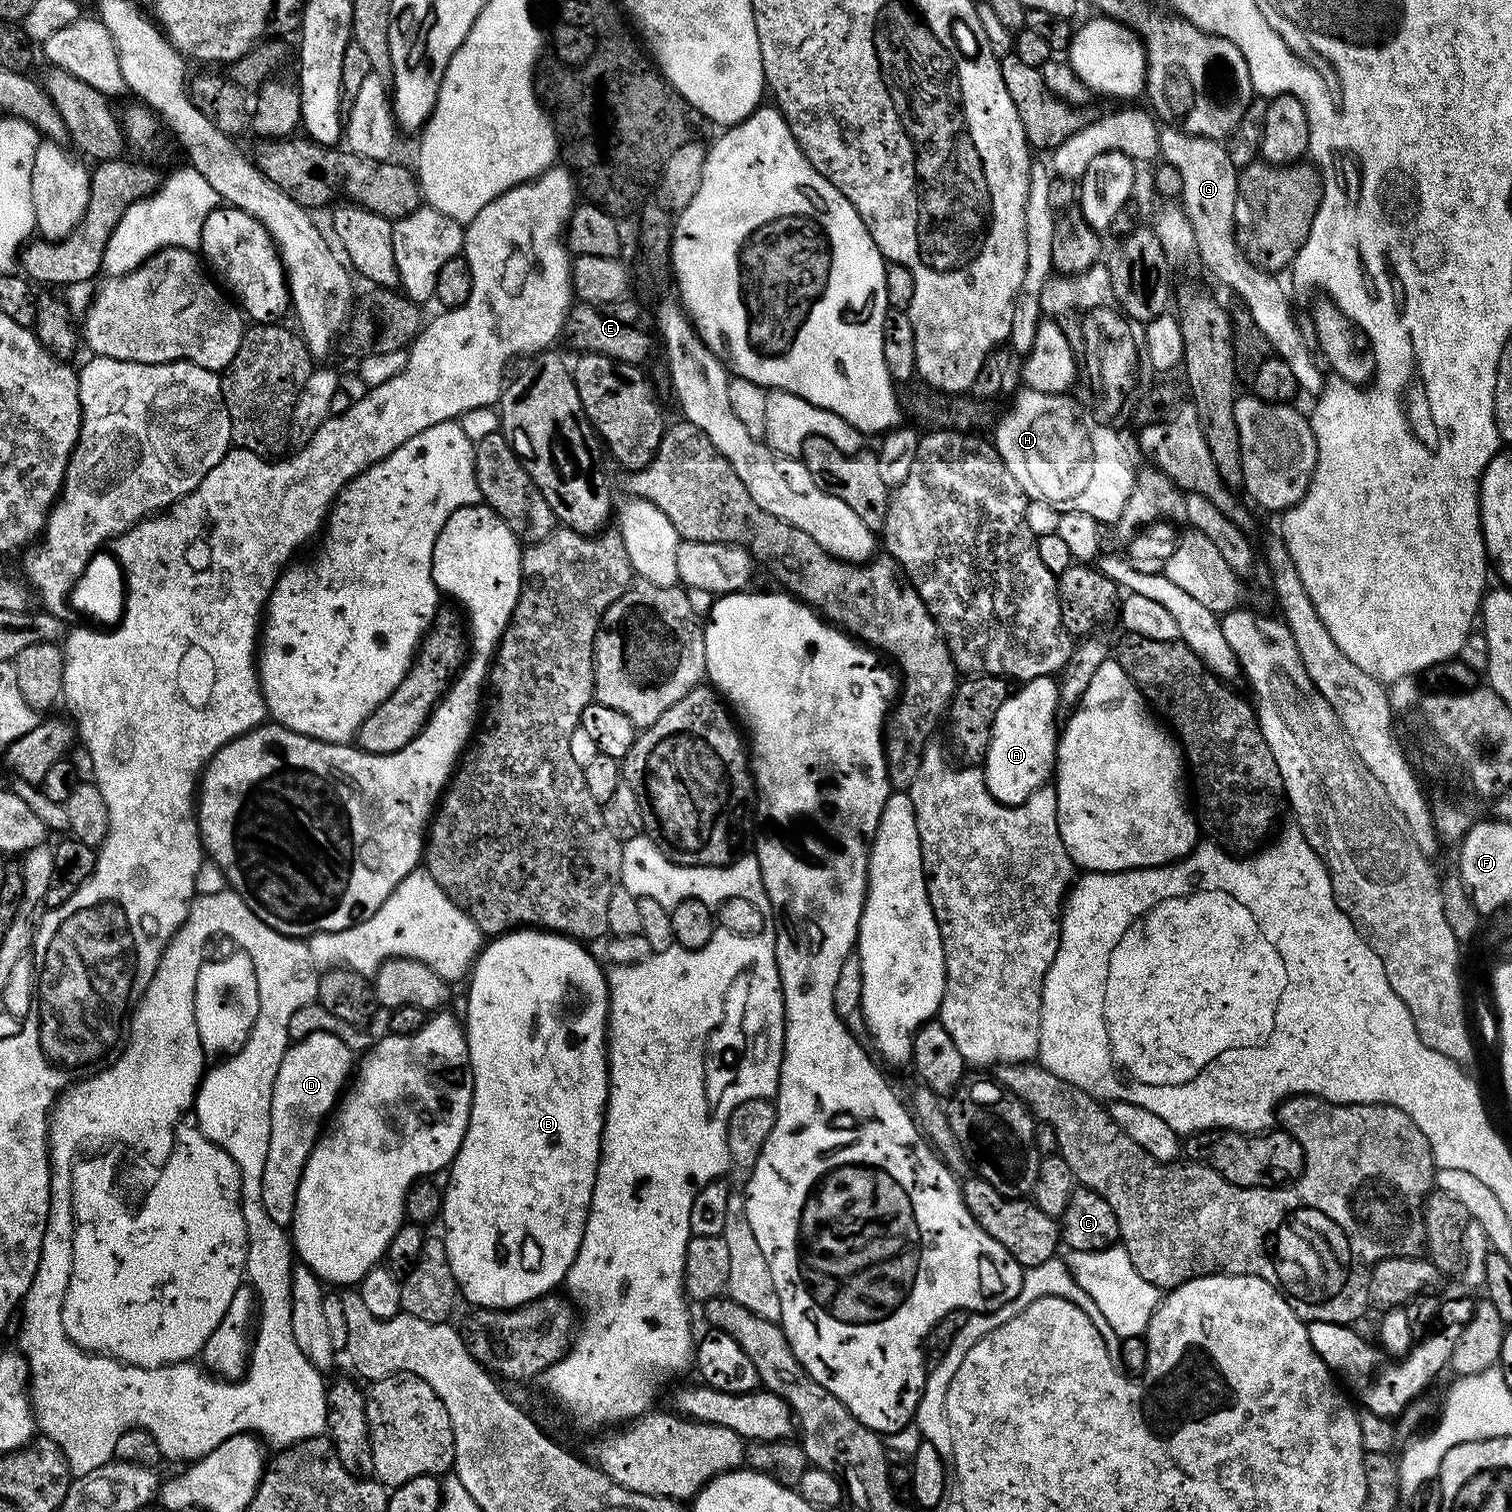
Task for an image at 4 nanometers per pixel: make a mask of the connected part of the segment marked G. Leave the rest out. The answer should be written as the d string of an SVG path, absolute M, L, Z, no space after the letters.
M1175 126L1160 128L1160 156L1163 163L1182 174L1182 190L1179 199L1188 216L1190 226L1194 226L1198 260L1208 267L1208 272L1220 284L1236 292L1239 303L1250 310L1258 330L1266 334L1269 349L1280 356L1290 366L1297 385L1311 394L1319 393L1326 383L1326 376L1320 373L1321 365L1317 357L1306 350L1296 325L1297 317L1292 314L1292 304L1288 301L1288 292L1276 281L1273 273L1265 272L1244 257L1244 251L1236 240L1236 222L1234 208L1236 202L1236 181L1238 170L1230 162L1227 147L1219 140L1191 136Z

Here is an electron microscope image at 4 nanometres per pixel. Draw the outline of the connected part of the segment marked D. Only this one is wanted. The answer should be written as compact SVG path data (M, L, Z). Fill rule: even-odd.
M315 1032L306 1038L289 1043L288 1049L285 1050L282 1058L282 1066L278 1066L278 1078L274 1078L274 1094L270 1098L270 1146L266 1150L266 1166L262 1166L262 1204L266 1206L266 1214L270 1218L270 1222L281 1230L287 1229L291 1225L296 1203L298 1202L298 1186L302 1182L302 1174L306 1170L306 1162L310 1158L317 1140L322 1135L322 1129L325 1127L326 1121L333 1115L334 1109L337 1107L338 1101L341 1099L350 1077L353 1075L354 1060L352 1064L352 1057L354 1057L353 1048L345 1037L336 1036L333 1032Z

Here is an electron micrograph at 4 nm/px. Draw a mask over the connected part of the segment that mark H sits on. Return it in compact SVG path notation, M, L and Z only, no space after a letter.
M1027 386L1021 389L1013 398L1008 413L994 424L996 455L1002 458L1006 470L1014 474L1029 501L1041 500L1065 512L1090 514L1090 518L1099 520L1101 525L1114 525L1115 520L1123 517L1124 508L1136 488L1138 471L1137 465L1132 465L1132 456L1123 438L1115 432L1115 427L1098 423L1089 409L1087 412L1078 401L1071 400L1071 395L1039 392Z

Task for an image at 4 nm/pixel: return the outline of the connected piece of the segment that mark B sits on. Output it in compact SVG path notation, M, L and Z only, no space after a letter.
M525 926L489 939L470 969L466 1035L472 1067L472 1109L468 1129L450 1165L449 1182L442 1192L442 1239L459 1295L463 1299L465 1296L477 1309L517 1308L559 1289L556 1287L565 1283L582 1242L588 1207L594 1194L604 1111L608 1105L608 977L605 969L600 969L599 962L584 948L587 947L573 937Z

